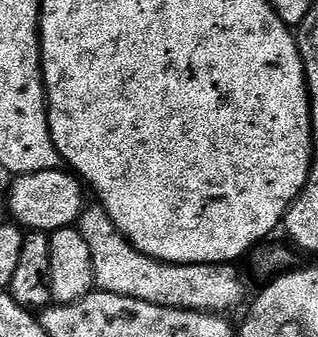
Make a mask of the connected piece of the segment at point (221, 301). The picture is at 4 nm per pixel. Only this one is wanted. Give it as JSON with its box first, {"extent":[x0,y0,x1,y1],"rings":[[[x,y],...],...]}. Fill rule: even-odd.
{"extent":[78,203,244,314],"rings":[[[92,203],[81,213],[78,228],[86,247],[90,247],[95,288],[105,293],[142,299],[171,309],[197,309],[199,313],[231,314],[231,309],[244,297],[244,285],[235,264],[167,265],[142,255],[108,220],[99,203]]]}

